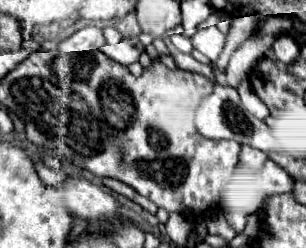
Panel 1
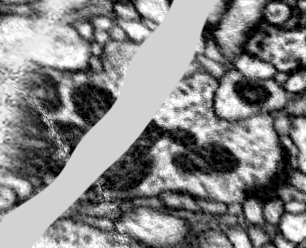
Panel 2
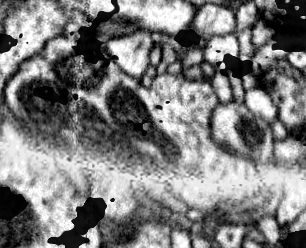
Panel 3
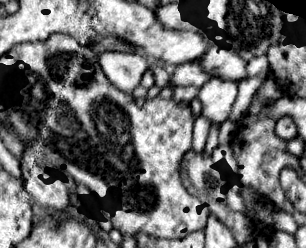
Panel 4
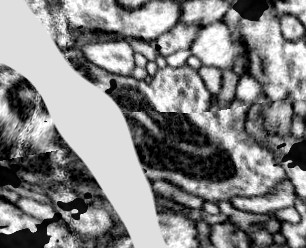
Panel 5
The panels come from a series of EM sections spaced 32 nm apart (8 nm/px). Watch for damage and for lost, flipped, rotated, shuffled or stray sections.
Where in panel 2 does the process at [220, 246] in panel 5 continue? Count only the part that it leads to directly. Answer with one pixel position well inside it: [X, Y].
[256, 234]

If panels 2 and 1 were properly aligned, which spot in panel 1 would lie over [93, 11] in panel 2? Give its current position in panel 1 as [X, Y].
[125, 32]

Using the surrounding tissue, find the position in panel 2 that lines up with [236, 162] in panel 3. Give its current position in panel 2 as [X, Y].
[250, 120]

